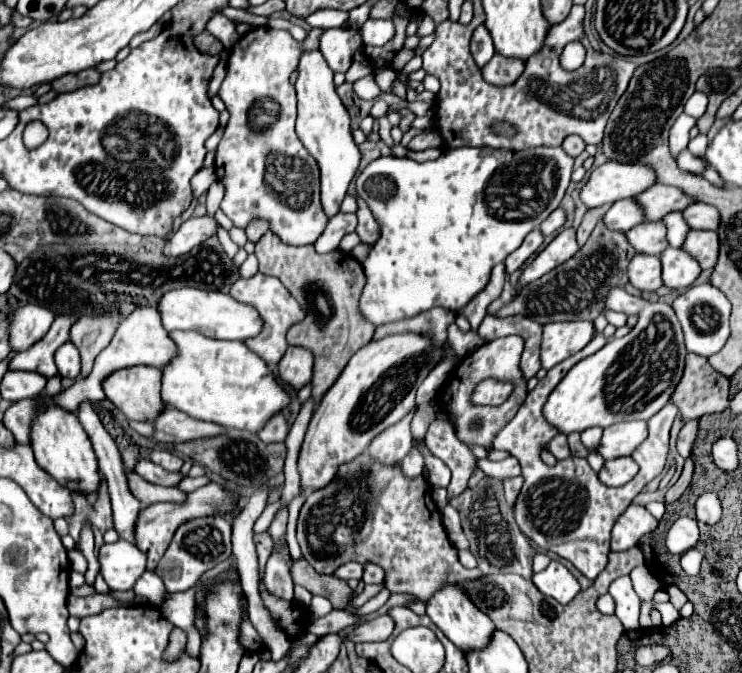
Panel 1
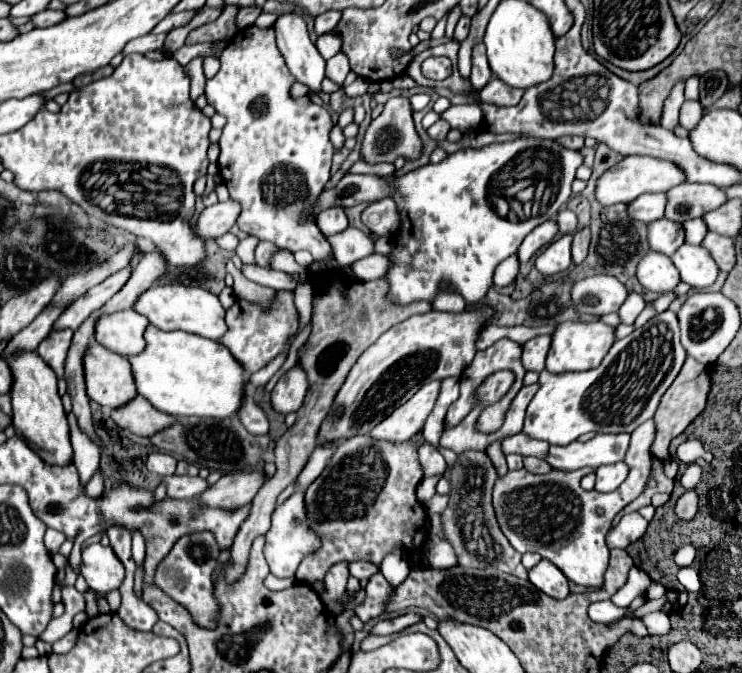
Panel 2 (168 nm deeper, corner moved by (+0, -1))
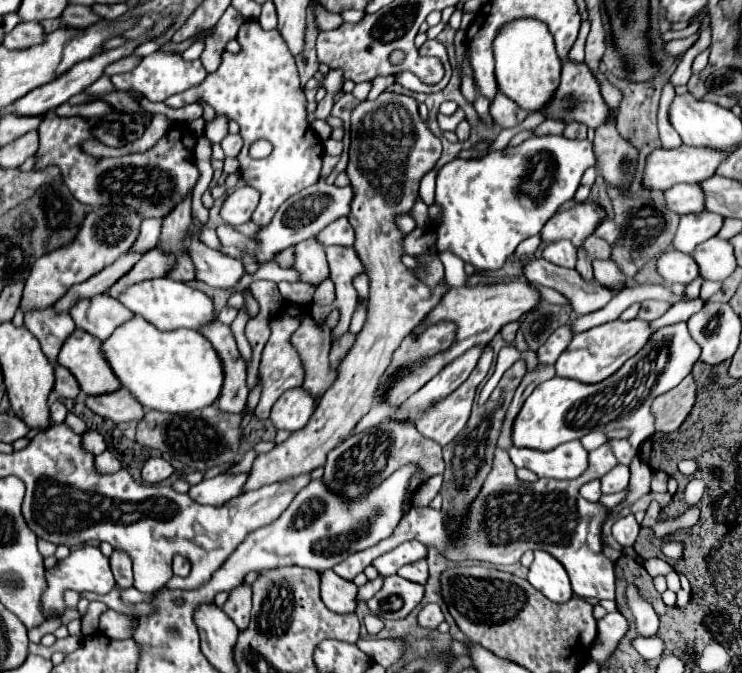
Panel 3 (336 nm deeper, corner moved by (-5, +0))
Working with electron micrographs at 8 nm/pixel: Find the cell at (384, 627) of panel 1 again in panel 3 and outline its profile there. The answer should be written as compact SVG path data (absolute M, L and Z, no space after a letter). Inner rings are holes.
M435 603L425 605L417 615L417 625L425 627L425 629L435 629L441 621L443 621L443 613L441 613L439 605L435 605Z

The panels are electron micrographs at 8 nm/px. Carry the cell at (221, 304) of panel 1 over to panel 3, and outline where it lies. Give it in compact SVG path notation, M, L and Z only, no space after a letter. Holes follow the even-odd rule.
M149 279L135 283L119 295L119 301L161 331L175 331L179 327L199 331L203 325L211 325L215 321L215 303L203 291L173 279Z

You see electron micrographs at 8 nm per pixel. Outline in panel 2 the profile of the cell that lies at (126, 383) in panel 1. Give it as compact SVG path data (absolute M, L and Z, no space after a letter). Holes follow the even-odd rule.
M92 342L82 358L86 394L104 408L118 408L136 396L126 358Z

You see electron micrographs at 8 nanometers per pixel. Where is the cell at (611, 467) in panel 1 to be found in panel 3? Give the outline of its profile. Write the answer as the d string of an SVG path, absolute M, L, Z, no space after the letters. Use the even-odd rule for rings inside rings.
M615 465L607 475L601 477L601 491L603 493L619 493L629 483L629 467L627 465Z

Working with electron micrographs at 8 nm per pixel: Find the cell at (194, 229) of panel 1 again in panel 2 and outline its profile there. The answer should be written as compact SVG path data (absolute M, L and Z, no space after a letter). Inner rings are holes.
M226 200L226 202L218 202L214 206L208 206L196 224L196 234L202 240L216 240L218 236L226 234L238 220L240 216L240 204L236 200Z

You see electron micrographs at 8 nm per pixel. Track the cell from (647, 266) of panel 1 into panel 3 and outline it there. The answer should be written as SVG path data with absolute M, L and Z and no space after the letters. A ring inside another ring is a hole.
M665 251L657 259L657 273L667 283L691 283L697 273L697 263L691 259L691 255L681 251Z

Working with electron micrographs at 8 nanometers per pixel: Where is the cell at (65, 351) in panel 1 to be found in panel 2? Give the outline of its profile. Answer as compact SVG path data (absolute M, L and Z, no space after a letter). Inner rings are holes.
M56 330L56 332L50 332L36 348L38 354L46 360L46 364L56 372L58 378L62 378L62 372L64 372L64 360L70 348L70 340L72 340L70 330Z

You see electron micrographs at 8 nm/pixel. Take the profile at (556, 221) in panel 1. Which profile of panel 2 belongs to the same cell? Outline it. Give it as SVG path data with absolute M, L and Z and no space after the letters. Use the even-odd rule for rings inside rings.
M562 210L556 214L556 222L560 226L562 234L574 234L578 230L578 218L574 212L570 210Z

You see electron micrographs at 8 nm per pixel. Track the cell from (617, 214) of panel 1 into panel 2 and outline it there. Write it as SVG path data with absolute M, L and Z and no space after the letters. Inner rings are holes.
M646 194L646 196L638 196L638 200L630 202L630 216L634 216L636 220L642 220L646 224L664 218L664 208L666 208L666 194Z

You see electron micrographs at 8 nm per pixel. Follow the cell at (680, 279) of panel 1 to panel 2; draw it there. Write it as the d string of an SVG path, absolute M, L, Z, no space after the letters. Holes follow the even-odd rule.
M682 244L672 254L672 262L678 268L682 282L686 282L698 290L712 286L720 272L714 258L710 256L710 252L704 246Z

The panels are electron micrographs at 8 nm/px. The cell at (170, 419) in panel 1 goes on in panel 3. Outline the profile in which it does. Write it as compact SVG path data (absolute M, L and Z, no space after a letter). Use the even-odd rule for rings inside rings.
M119 389L109 395L99 395L99 397L87 397L87 407L95 411L101 417L107 417L115 423L121 421L139 421L145 415L143 405L127 391Z

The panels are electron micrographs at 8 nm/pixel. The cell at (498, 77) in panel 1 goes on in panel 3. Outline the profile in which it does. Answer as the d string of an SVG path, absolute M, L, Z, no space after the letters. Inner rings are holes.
M499 91L499 95L495 95L495 99L491 101L491 109L489 109L491 117L495 123L499 123L501 127L513 127L517 123L521 123L529 113L523 111L521 107L515 107L515 103L511 103L511 99L507 99L507 95L503 95Z

